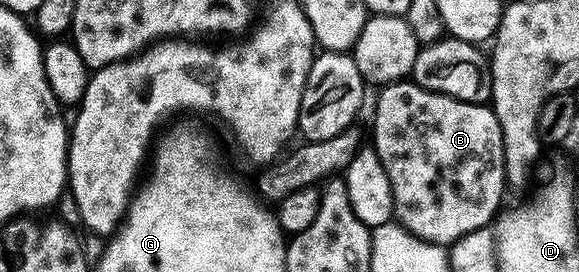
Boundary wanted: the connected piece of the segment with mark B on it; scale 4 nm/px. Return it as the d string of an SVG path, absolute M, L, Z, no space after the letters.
M397 81L379 88L372 139L389 178L394 215L401 227L427 243L451 245L478 229L489 226L506 192L502 129L491 106L458 101L449 95L427 91L411 81Z

